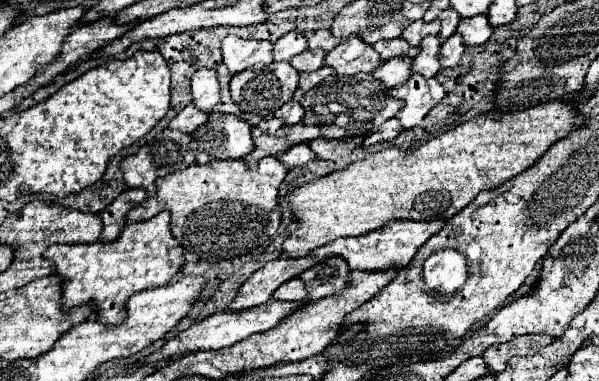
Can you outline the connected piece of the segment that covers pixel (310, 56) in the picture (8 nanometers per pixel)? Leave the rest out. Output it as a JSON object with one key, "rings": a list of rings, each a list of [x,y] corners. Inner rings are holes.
{"rings":[[[303,51],[291,59],[291,65],[299,73],[301,71],[317,71],[319,67],[323,67],[323,57],[325,57],[325,51]]]}

